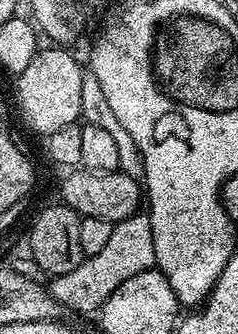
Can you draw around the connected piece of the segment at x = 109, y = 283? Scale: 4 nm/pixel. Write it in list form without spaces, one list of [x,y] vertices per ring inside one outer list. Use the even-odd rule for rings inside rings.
[[[143,212],[135,213],[130,219],[117,221],[110,231],[110,239],[106,247],[98,251],[98,255],[85,257],[83,263],[74,267],[74,271],[66,271],[66,275],[51,278],[50,292],[54,300],[65,310],[73,309],[76,313],[95,314],[138,271],[153,268],[156,263],[154,255],[154,231],[150,219]]]

